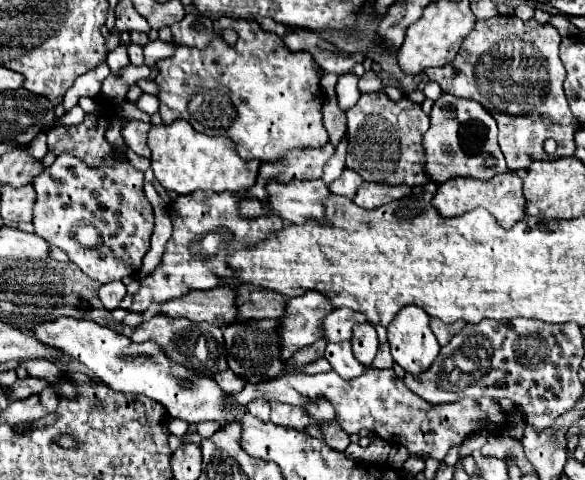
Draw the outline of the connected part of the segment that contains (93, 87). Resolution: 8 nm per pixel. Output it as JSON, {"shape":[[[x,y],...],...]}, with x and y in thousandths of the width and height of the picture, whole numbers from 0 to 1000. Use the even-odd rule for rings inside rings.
{"shape":[[[176,127],[176,131],[169,131],[162,144],[149,148],[145,156],[138,156],[138,160],[128,169],[128,177],[115,190],[111,206],[108,206],[111,235],[115,235],[125,219],[132,219],[132,206],[135,206],[138,198],[166,202],[169,190],[173,190],[173,173],[176,173],[176,165],[179,165],[186,152],[190,152],[190,148],[186,148],[186,135]]]}

